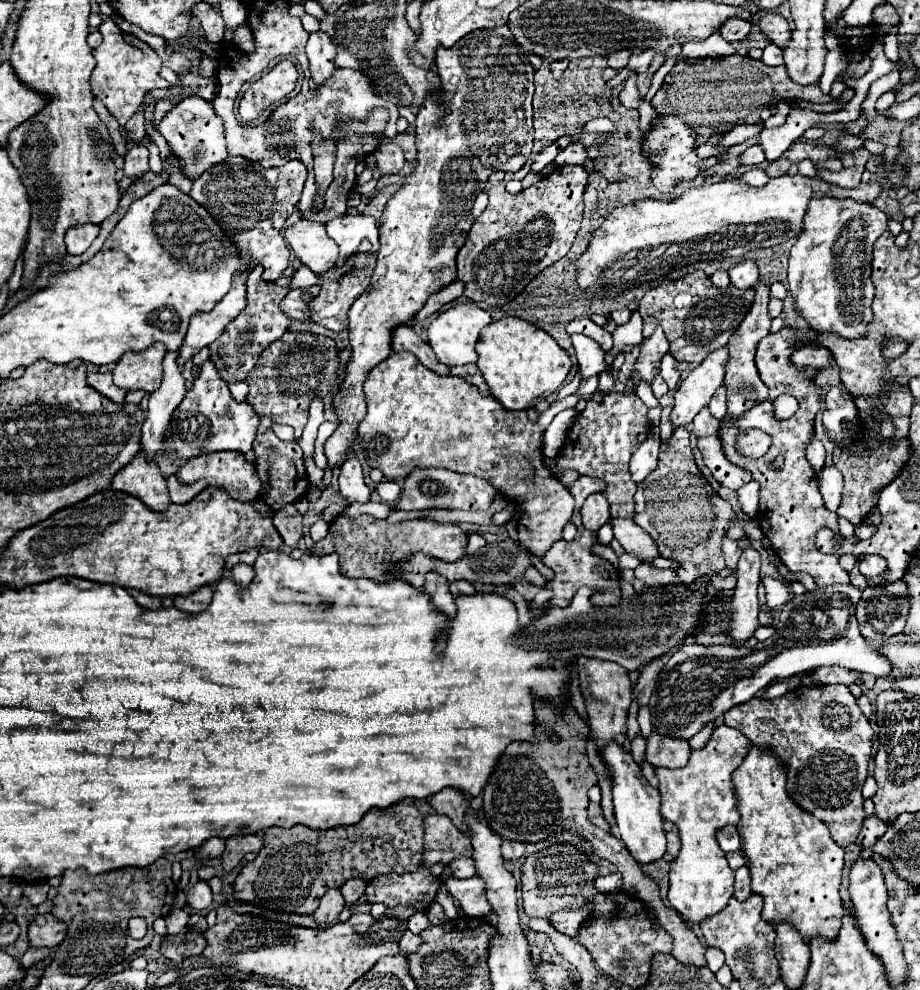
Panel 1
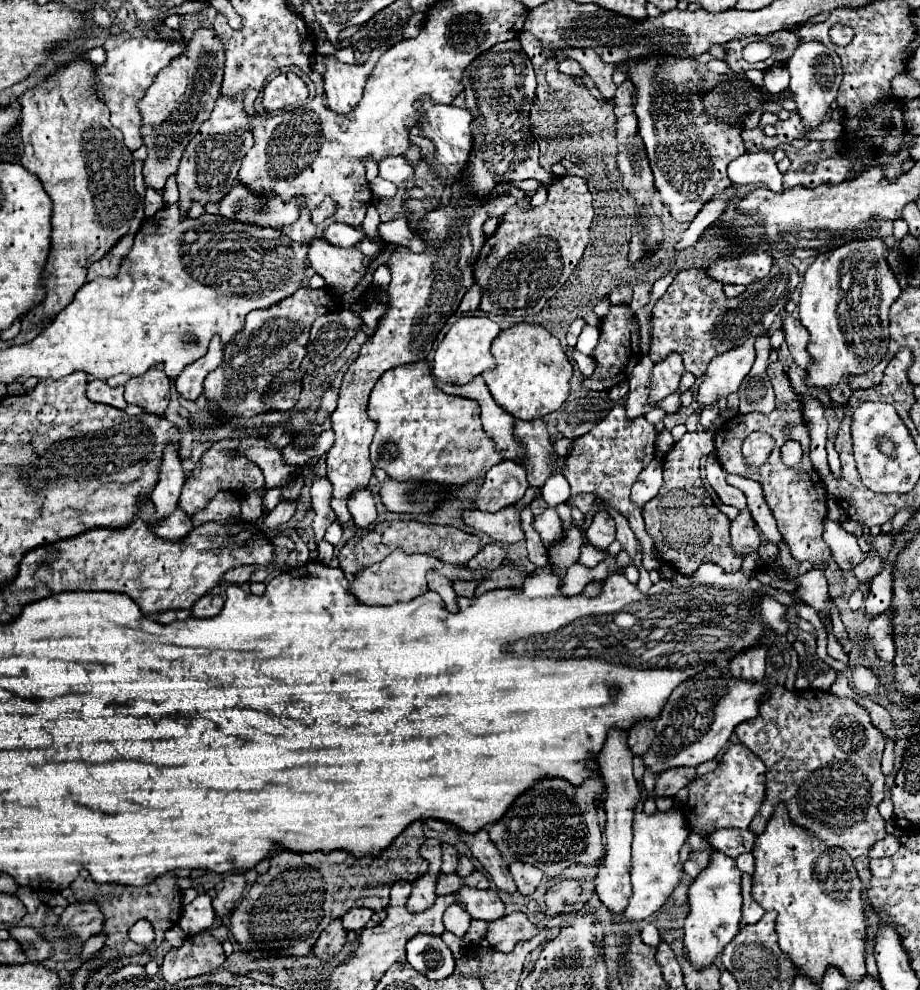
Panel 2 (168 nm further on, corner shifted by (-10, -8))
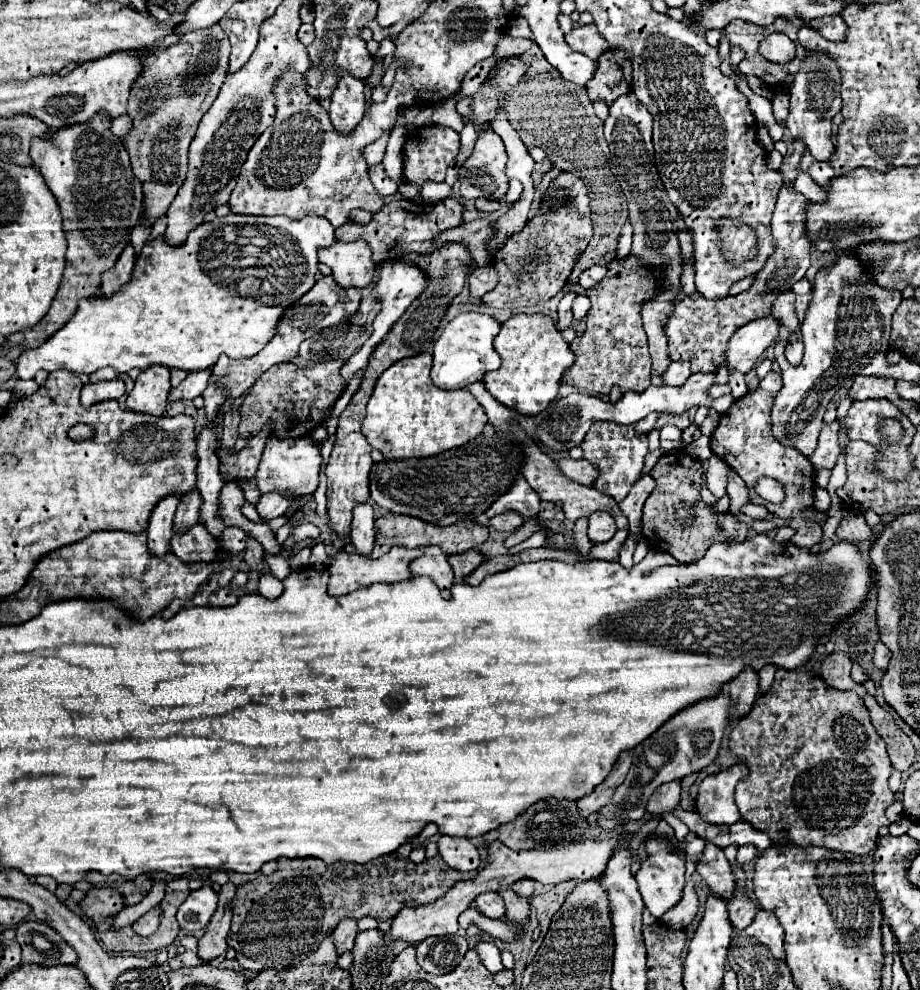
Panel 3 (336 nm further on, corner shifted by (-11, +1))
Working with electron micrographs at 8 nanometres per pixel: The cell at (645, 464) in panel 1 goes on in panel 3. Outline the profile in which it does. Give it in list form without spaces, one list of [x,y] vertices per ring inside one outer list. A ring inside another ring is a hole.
[[[645,474],[633,484],[631,492],[619,502],[623,516],[627,516],[627,520],[629,520],[631,536],[635,536],[635,538],[643,538],[641,536],[641,510],[643,510],[647,496],[653,492],[653,488],[655,488],[655,480],[649,474]]]

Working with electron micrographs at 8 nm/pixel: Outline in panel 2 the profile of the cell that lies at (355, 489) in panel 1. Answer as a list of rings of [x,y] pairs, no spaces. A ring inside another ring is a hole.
[[[368,487],[352,493],[352,497],[348,499],[348,509],[350,509],[354,523],[362,529],[370,527],[376,521],[376,503],[374,503],[374,495]]]

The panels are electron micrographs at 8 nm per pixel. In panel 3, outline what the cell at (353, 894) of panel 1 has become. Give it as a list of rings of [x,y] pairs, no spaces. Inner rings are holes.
[[[353,918],[341,920],[341,924],[333,930],[333,940],[335,940],[335,948],[337,948],[339,956],[353,950],[355,936],[357,936],[357,920],[353,920]]]

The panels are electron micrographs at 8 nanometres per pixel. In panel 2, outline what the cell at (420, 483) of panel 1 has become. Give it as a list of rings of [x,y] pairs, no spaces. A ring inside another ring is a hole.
[[[502,461],[488,471],[484,485],[480,487],[472,503],[480,511],[494,513],[502,507],[518,503],[524,497],[526,489],[528,489],[528,481],[524,467],[516,461]]]

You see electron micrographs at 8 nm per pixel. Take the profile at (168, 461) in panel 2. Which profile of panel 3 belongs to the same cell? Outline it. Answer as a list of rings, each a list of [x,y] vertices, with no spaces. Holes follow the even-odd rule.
[[[167,496],[157,504],[157,508],[151,514],[149,528],[147,528],[147,542],[149,542],[149,552],[155,556],[165,556],[171,548],[167,540],[171,540],[173,514],[177,504],[179,504],[179,498]]]

